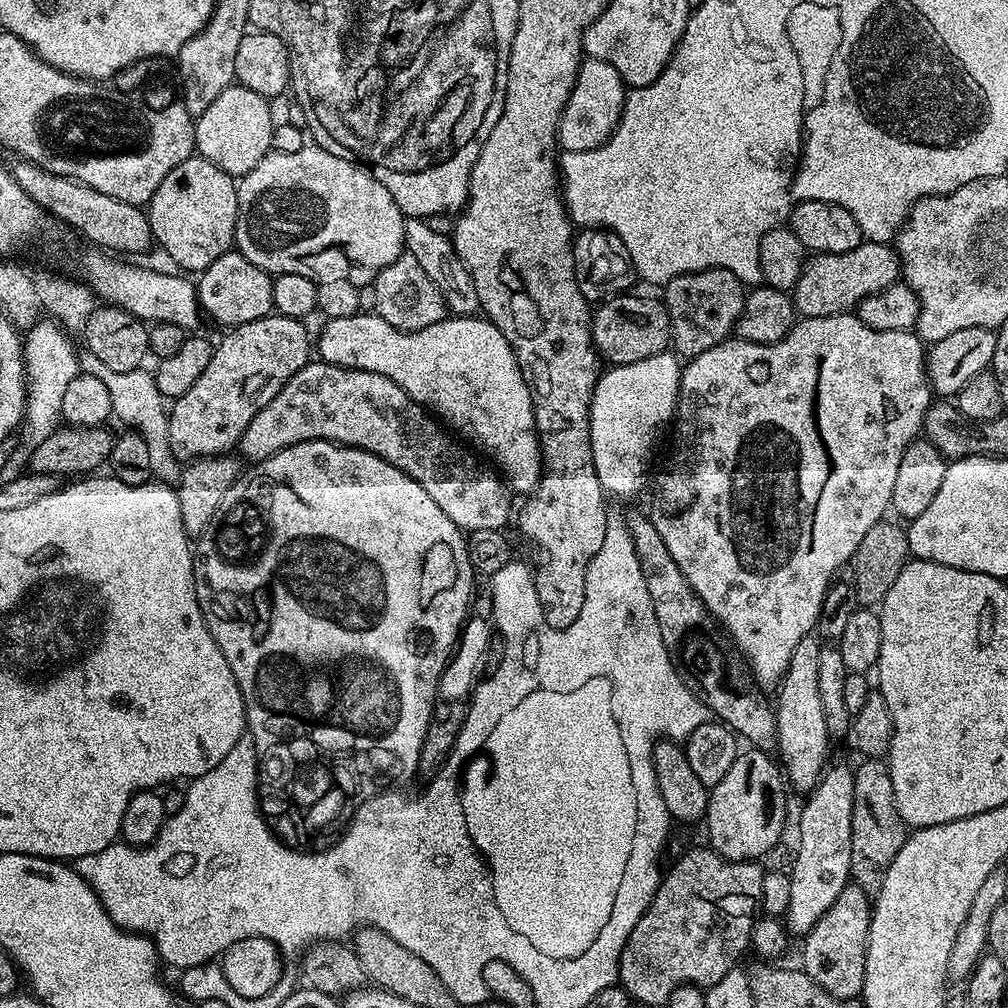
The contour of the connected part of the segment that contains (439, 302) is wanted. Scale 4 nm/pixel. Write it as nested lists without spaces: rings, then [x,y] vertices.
[[[407,252],[401,253],[390,265],[376,275],[372,283],[375,315],[404,332],[424,329],[447,317],[448,311],[442,292],[427,277],[418,260]]]

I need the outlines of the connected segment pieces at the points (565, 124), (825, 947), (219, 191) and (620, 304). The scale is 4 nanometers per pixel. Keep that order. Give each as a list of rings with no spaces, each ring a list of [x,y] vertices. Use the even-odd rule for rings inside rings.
[[[591,58],[581,59],[580,69],[572,87],[570,98],[560,115],[558,144],[564,152],[595,152],[612,137],[624,109],[626,85],[624,79],[610,66]]]
[[[849,882],[834,898],[834,906],[818,918],[818,922],[803,937],[804,964],[802,970],[822,990],[834,994],[842,1002],[848,1002],[861,995],[864,991],[864,975],[866,974],[866,946],[868,945],[868,931],[872,921],[872,905],[869,893]]]
[[[198,154],[187,156],[162,178],[162,186],[154,190],[154,198],[146,206],[146,215],[153,241],[180,267],[177,269],[202,273],[214,258],[233,247],[238,218],[236,185],[233,177]]]
[[[621,294],[613,296],[599,305],[600,309],[592,312],[592,343],[596,351],[609,365],[629,364],[630,362],[642,362],[642,358],[650,358],[659,352],[669,351],[672,342],[672,327],[670,326],[670,314],[666,310],[663,299],[652,296],[628,296]]]

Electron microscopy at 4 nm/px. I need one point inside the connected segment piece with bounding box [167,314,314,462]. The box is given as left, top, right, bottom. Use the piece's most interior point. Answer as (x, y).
(253, 361)

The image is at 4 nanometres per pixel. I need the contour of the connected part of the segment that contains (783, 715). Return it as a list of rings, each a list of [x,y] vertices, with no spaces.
[[[808,635],[798,642],[790,658],[790,666],[780,680],[778,693],[780,701],[775,701],[776,739],[775,747],[780,747],[779,763],[787,783],[792,784],[801,794],[815,788],[824,773],[828,760],[830,737],[826,726],[826,714],[822,714],[822,694],[818,694],[818,662],[822,658],[822,644],[815,635]]]

